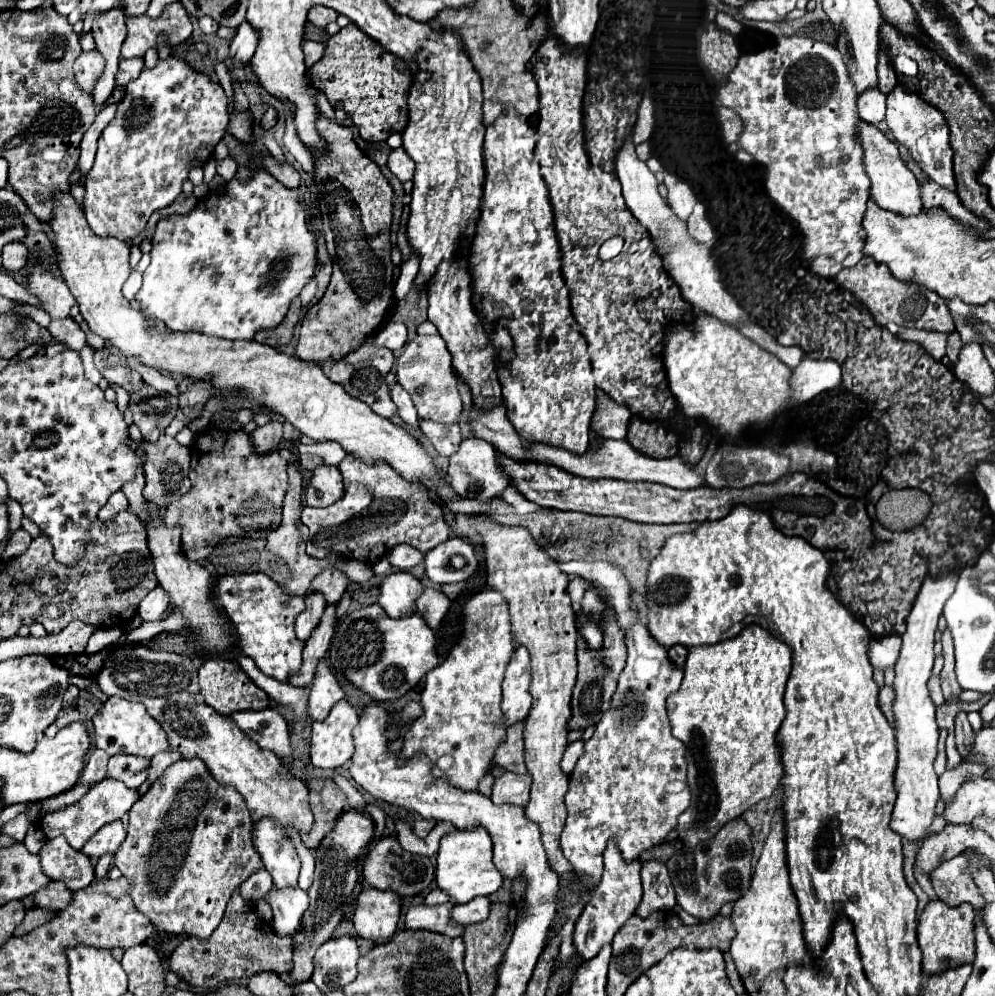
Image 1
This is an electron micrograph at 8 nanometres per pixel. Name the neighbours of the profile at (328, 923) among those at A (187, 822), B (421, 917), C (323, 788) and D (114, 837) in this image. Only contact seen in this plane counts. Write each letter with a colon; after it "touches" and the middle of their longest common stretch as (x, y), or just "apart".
A: apart
B: apart
C: touches (330, 831)
D: apart

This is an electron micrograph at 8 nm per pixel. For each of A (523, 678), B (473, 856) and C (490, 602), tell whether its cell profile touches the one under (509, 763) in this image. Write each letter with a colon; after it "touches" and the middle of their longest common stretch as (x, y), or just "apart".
A: touches (515, 723)
B: apart
C: touches (499, 744)

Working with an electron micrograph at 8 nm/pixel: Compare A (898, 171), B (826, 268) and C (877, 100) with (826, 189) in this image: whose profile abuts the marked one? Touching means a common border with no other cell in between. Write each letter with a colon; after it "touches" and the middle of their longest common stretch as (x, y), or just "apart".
A: touches (863, 159)
B: touches (830, 256)
C: touches (857, 107)

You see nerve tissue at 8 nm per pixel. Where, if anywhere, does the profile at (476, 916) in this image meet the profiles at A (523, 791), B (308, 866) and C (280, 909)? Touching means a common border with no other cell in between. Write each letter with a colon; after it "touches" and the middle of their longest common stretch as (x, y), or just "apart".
A: apart
B: apart
C: apart

